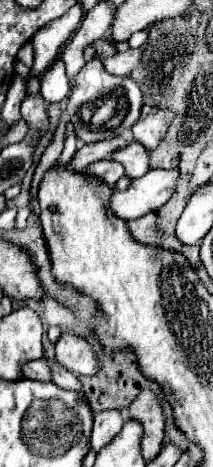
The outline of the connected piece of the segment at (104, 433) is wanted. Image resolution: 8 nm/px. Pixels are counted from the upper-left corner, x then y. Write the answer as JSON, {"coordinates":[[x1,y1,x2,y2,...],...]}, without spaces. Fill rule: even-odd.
{"coordinates":[[101,411,93,413,93,435,91,435,91,449,99,451,121,431,123,427,123,413,121,411]]}

